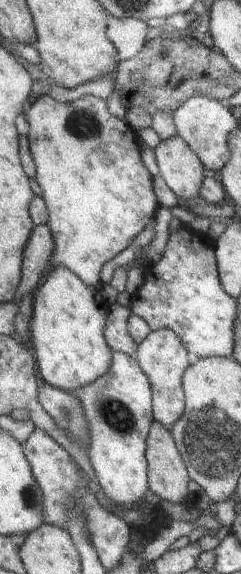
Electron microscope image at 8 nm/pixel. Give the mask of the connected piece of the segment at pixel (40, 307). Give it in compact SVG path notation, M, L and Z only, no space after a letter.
M59 265L48 272L40 290L33 297L34 317L29 326L29 342L35 353L39 375L43 382L73 393L81 389L82 386L97 381L98 378L114 368L114 350L106 337L112 305L105 298L101 286L89 286L68 266Z

